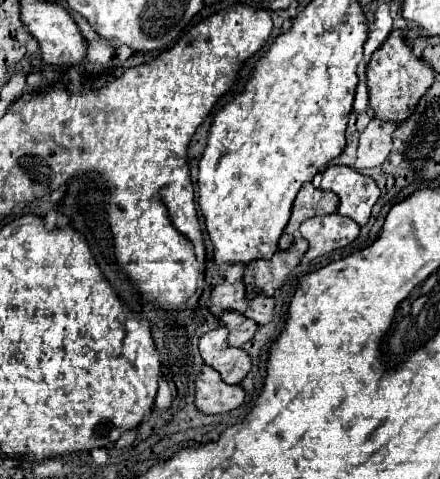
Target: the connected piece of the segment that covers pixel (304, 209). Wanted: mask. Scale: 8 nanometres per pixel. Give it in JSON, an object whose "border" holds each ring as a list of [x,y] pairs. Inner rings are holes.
{"border":[[[307,182],[295,198],[291,220],[279,238],[279,250],[289,250],[291,242],[295,240],[295,232],[307,218],[313,218],[319,214],[333,214],[333,212],[337,212],[337,204],[339,204],[339,200],[333,192],[319,190],[311,182]]]}

